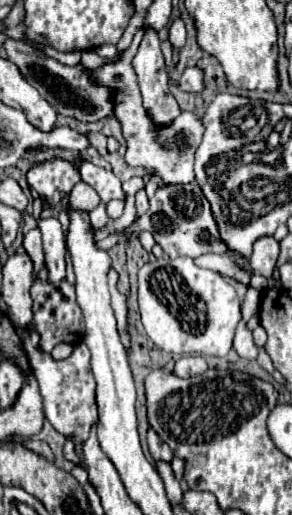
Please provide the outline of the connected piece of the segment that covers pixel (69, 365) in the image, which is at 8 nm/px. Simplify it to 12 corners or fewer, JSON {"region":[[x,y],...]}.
{"region":[[22,333],[46,419],[80,443],[98,419],[88,347],[68,359]]}

